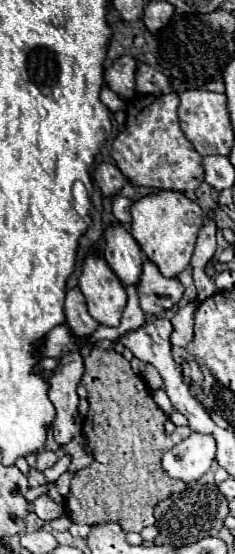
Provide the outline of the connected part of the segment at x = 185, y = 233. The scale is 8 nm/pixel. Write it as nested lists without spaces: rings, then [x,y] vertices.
[[[159,191],[141,197],[131,207],[131,233],[139,243],[141,251],[157,263],[165,277],[177,277],[189,263],[195,249],[197,233],[203,227],[203,211],[185,193],[179,191]]]

